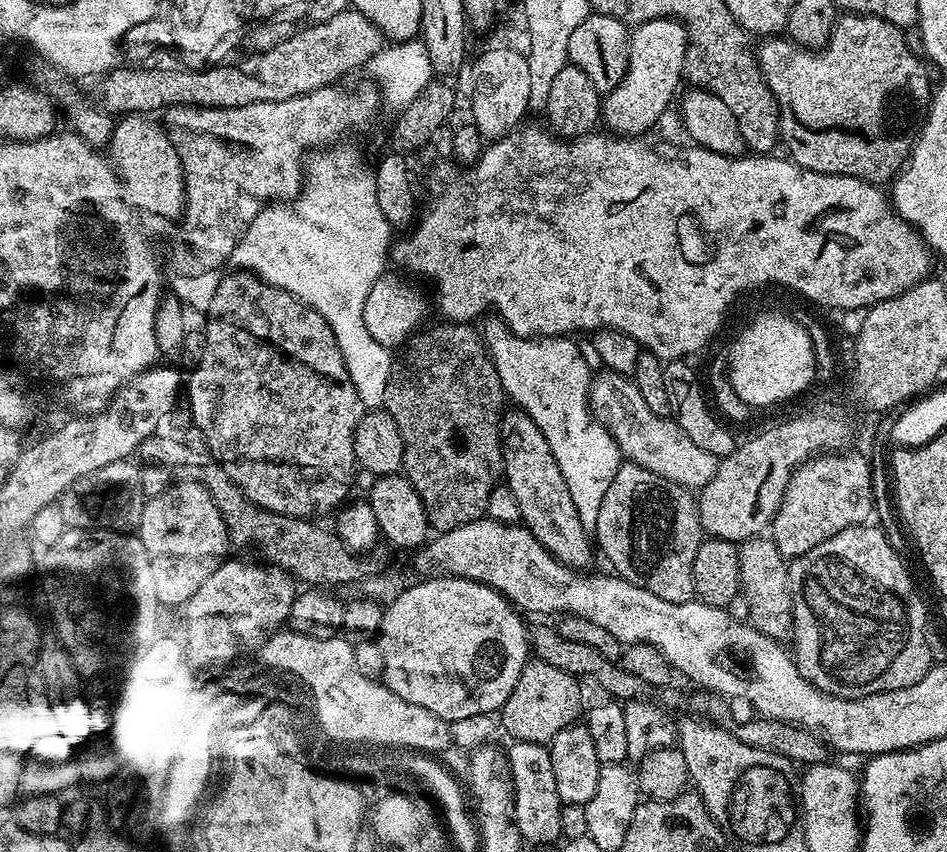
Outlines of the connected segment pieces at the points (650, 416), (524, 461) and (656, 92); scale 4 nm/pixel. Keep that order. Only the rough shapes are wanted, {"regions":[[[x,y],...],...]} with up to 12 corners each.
{"regions":[[[597,371],[588,403],[636,467],[688,476],[686,434],[632,378]],[[500,423],[503,479],[536,540],[587,569],[594,544],[542,430]],[[635,25],[626,74],[602,100],[603,127],[652,130],[677,99],[688,30]]]}

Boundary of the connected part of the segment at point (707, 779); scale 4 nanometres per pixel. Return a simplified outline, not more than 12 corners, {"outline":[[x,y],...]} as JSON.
{"outline":[[688,714],[679,759],[721,828],[732,780],[771,751]]}

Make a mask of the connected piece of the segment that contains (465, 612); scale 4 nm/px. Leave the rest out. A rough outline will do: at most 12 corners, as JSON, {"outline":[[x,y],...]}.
{"outline":[[436,576],[385,607],[383,682],[449,722],[499,713],[525,617]]}

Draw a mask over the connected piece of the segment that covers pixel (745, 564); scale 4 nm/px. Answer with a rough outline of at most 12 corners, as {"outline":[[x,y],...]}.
{"outline":[[767,535],[739,545],[747,623],[792,634],[789,561]]}

